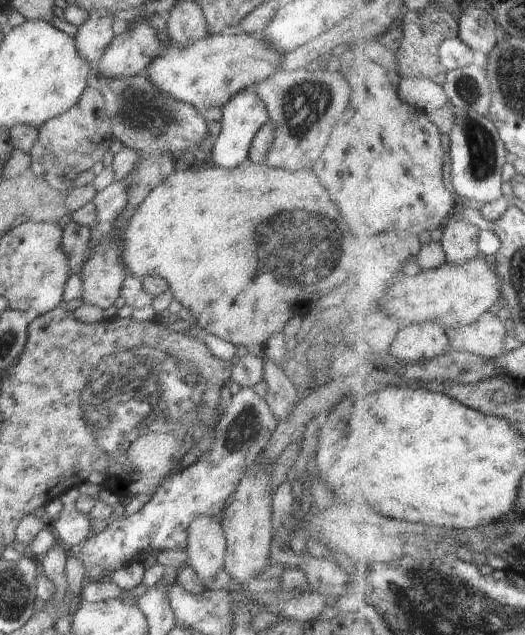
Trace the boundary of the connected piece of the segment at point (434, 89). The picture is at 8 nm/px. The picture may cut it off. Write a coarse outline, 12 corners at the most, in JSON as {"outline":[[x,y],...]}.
{"outline":[[403,78],[401,99],[430,113],[449,104],[445,87]]}

